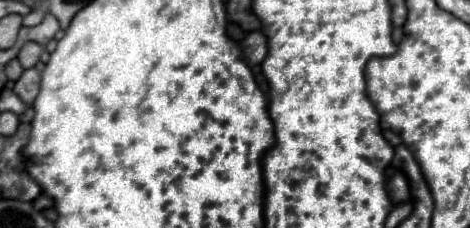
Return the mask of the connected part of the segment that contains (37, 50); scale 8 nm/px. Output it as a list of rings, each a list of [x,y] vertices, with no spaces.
[[[27,42],[23,44],[21,52],[19,52],[19,62],[23,68],[33,68],[37,62],[39,62],[39,56],[41,56],[41,50],[43,46],[39,46],[37,42]]]

